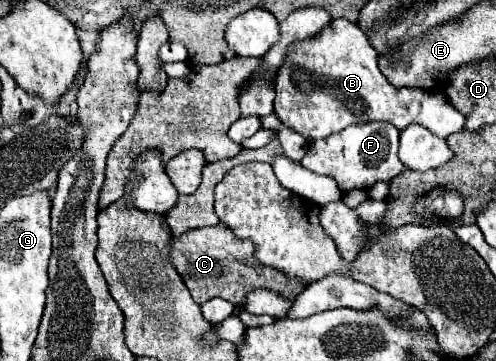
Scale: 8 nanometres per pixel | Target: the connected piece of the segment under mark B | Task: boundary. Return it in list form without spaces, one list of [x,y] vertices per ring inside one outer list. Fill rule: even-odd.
[[[332,20],[316,38],[296,42],[274,80],[274,112],[282,124],[306,140],[326,138],[356,122],[382,120],[398,130],[418,122],[436,136],[450,136],[464,128],[464,118],[448,104],[440,90],[408,90],[392,86],[378,70],[378,54],[358,24]]]

